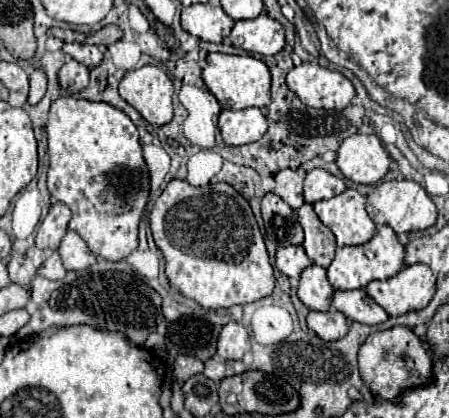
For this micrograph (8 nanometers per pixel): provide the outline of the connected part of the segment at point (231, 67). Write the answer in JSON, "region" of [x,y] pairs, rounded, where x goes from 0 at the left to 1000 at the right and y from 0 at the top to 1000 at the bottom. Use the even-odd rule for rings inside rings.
{"region":[[[468,127],[450,170],[459,208],[481,227],[494,261],[548,261],[548,256],[597,256],[604,246],[604,182],[592,151],[561,132],[503,132]]]}

